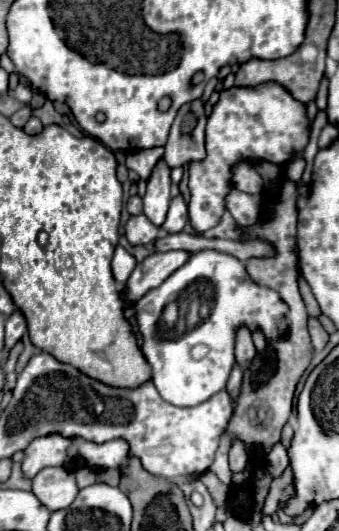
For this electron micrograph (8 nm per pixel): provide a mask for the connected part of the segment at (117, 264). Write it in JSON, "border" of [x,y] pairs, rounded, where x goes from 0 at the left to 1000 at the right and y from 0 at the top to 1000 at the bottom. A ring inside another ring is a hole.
{"border":[[[348,463],[336,475],[336,490],[330,490],[330,516],[336,516],[336,527],[348,531],[348,539],[360,539],[378,527],[395,501],[401,501],[401,490],[366,486],[366,467]]]}

